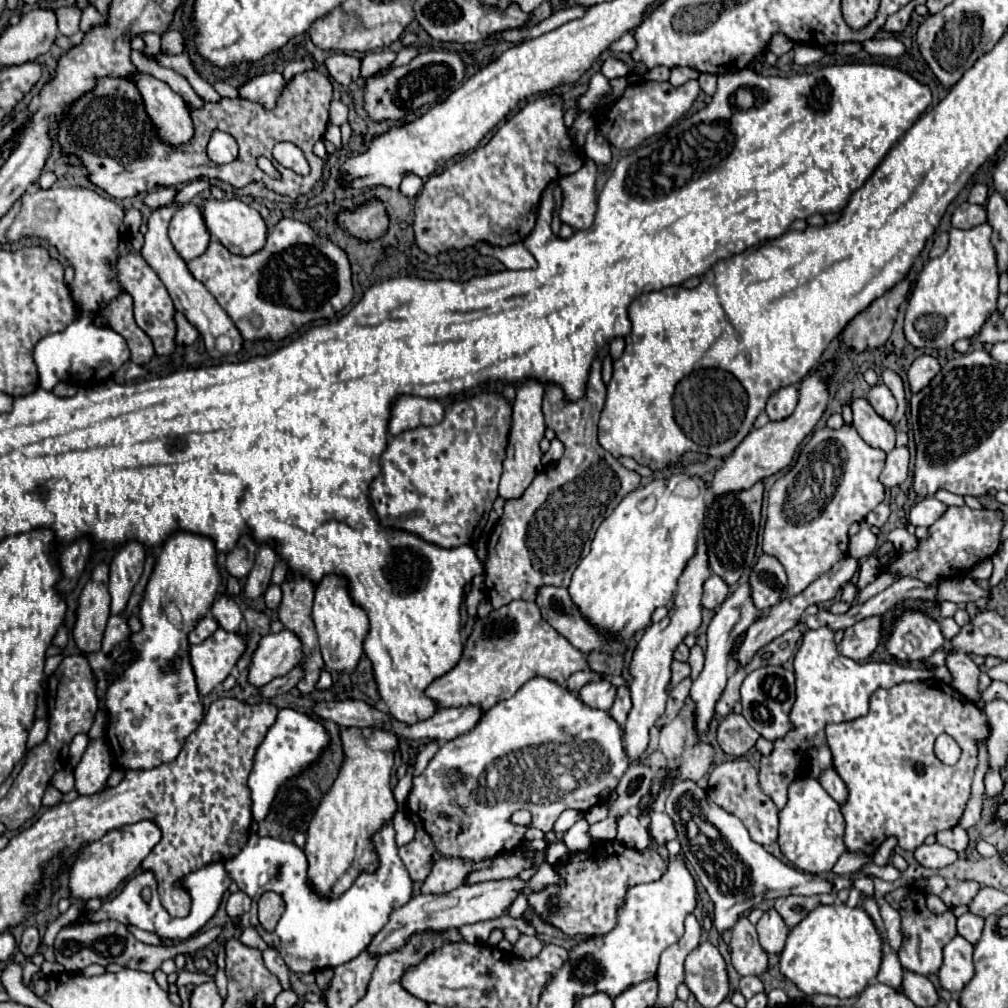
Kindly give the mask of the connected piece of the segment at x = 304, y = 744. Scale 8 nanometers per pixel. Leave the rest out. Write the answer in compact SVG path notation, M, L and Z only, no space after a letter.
M292 708L278 710L276 722L270 726L270 730L266 732L264 740L260 742L260 746L254 754L254 766L248 776L254 822L262 822L266 818L270 804L278 794L278 788L284 782L288 782L290 778L296 778L300 772L310 768L314 762L318 762L322 752L328 746L330 746L330 736L316 718L312 718L310 714L296 712Z

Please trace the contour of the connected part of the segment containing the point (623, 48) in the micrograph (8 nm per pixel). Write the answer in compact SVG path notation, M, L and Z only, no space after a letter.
M628 32L628 34L624 34L618 42L614 42L612 46L610 46L610 50L612 52L632 52L636 48L636 40L634 40L634 36Z

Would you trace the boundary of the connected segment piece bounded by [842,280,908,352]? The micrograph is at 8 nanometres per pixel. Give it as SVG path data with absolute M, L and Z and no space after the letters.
M902 280L884 296L874 300L870 308L866 308L846 326L842 334L844 344L858 352L874 350L882 346L890 338L890 332L898 314L898 306L904 300L906 292L908 292L908 282Z

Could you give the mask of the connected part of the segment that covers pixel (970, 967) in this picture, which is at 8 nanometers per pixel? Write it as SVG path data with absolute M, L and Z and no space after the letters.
M956 936L944 946L944 964L938 972L940 984L948 992L962 992L962 988L972 980L974 976L974 964L972 964L972 950L974 946L964 940L962 936Z

